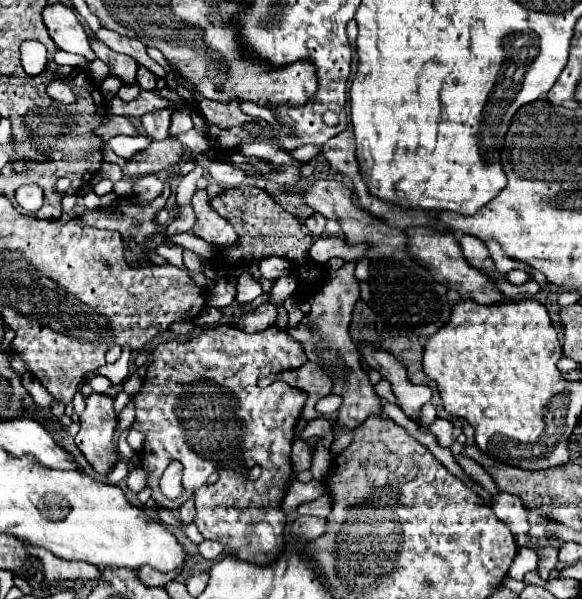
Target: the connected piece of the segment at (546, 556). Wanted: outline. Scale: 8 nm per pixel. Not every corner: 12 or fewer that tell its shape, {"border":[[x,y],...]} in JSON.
{"border":[[558,547],[538,551],[538,573],[542,579],[558,565]]}

